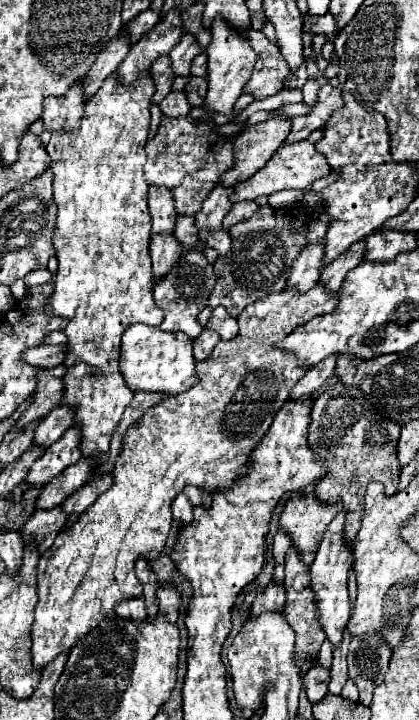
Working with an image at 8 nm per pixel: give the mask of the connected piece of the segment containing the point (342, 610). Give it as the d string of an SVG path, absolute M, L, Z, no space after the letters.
M340 510L336 514L336 518L330 522L328 530L324 532L324 538L320 542L318 554L314 558L314 564L310 566L310 584L316 596L316 610L320 616L320 624L324 626L326 638L338 646L342 640L342 632L348 624L350 618L350 598L348 598L348 572L354 566L354 552L352 546L346 546L346 538L344 538L344 522L346 522L346 514L348 510Z

